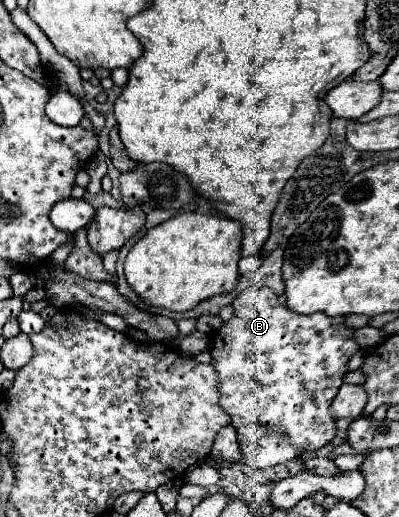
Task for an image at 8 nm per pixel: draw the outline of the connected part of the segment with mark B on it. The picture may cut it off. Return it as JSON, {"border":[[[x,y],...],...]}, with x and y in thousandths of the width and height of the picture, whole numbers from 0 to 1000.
{"border":[[[629,553],[584,580],[589,611],[534,650],[529,704],[549,723],[554,785],[579,805],[579,820],[599,839],[609,894],[634,905],[679,905],[744,886],[754,874],[794,870],[825,859],[840,843],[840,812],[825,801],[830,770],[840,770],[870,696],[900,677],[885,658],[885,638],[860,627],[865,615],[825,615],[820,607],[754,611],[729,603],[684,561]]]}

